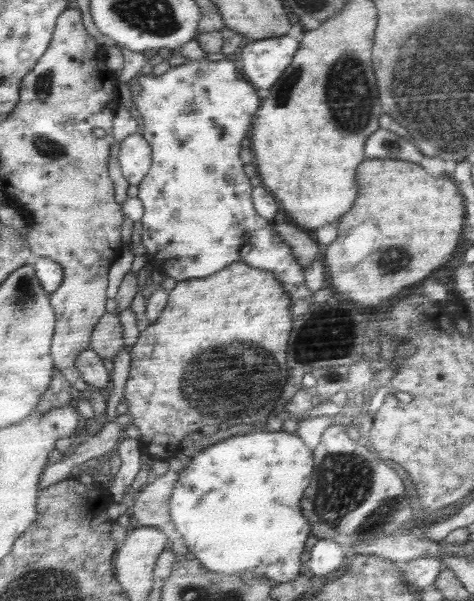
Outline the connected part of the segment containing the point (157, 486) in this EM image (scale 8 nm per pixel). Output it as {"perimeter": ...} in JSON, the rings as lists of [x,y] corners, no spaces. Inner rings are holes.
{"perimeter":[[[182,453],[170,458],[169,469],[166,474],[159,476],[149,485],[144,485],[138,494],[138,498],[132,507],[119,504],[113,509],[116,517],[127,514],[134,516],[141,526],[151,526],[162,529],[170,536],[171,543],[168,546],[176,555],[188,553],[187,544],[175,529],[169,513],[169,502],[174,483],[178,480],[179,474],[183,471],[189,458]]]}

